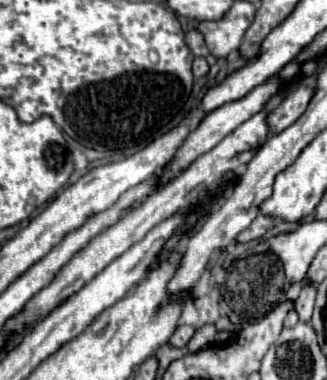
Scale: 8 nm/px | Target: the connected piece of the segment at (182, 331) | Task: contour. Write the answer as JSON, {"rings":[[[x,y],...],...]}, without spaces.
{"rings":[[[177,326],[177,330],[171,334],[169,344],[171,346],[187,346],[187,342],[193,338],[195,330],[191,326]]]}

